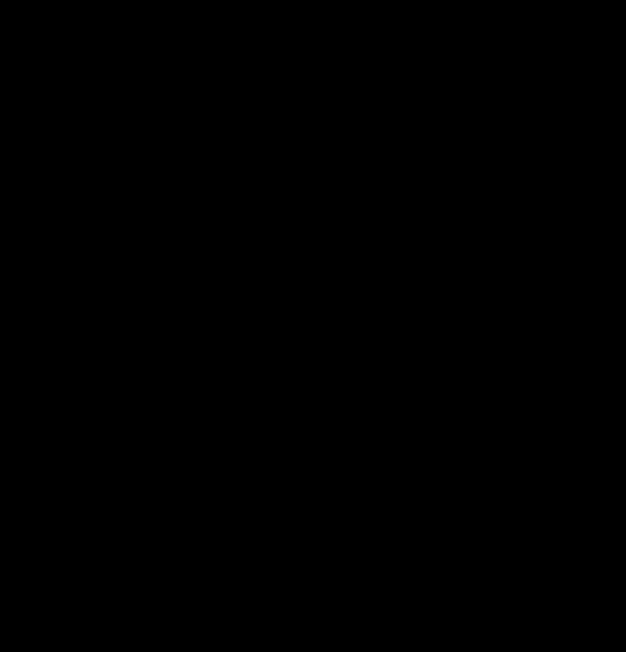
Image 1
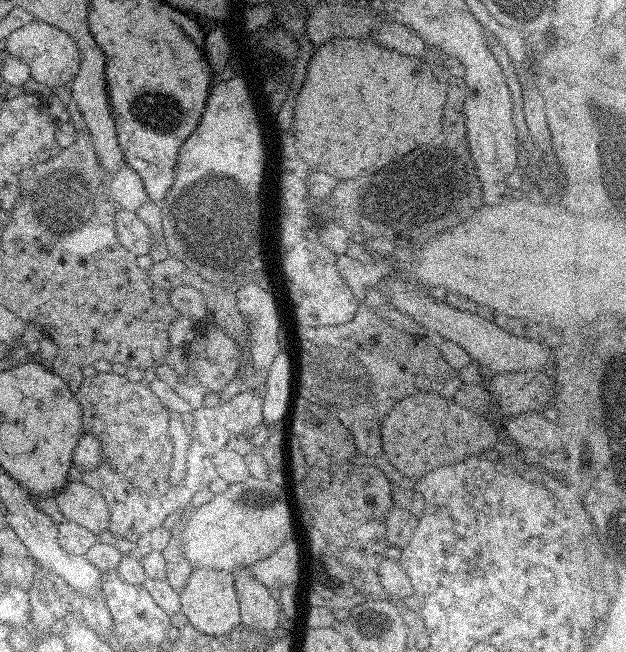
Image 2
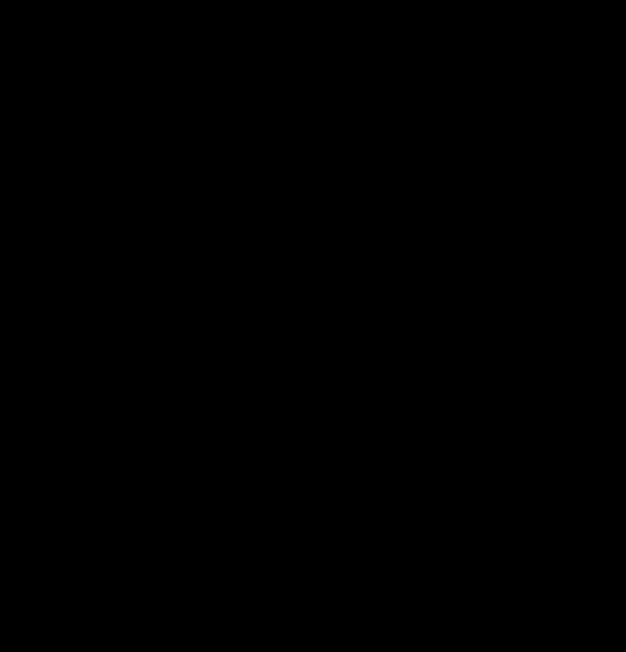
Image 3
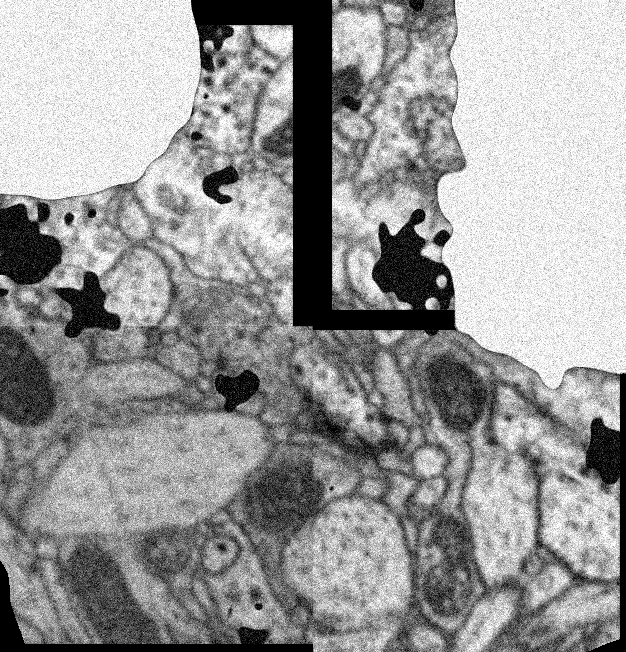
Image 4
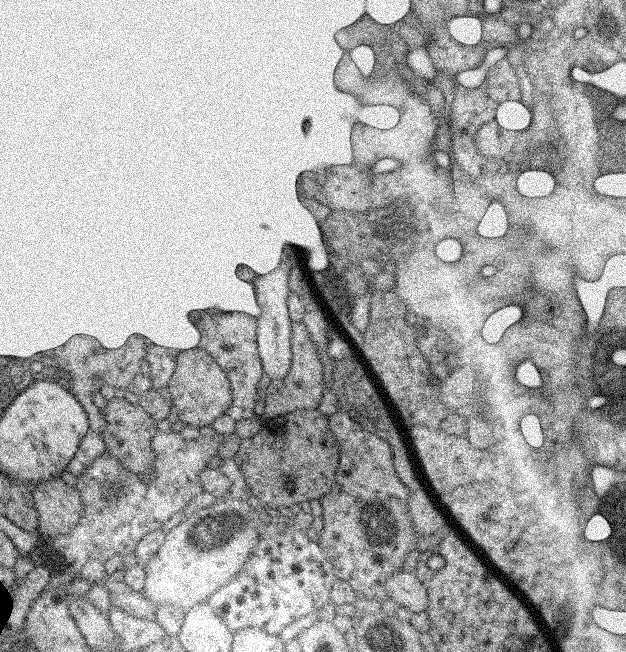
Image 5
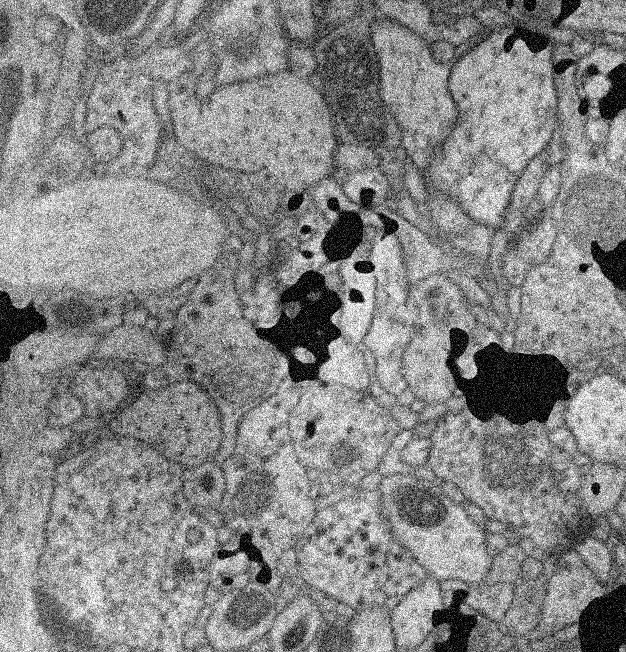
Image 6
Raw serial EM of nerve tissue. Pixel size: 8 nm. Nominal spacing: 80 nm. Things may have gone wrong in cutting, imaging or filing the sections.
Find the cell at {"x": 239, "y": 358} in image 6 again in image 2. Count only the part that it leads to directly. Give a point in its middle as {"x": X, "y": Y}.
{"x": 358, "y": 371}

